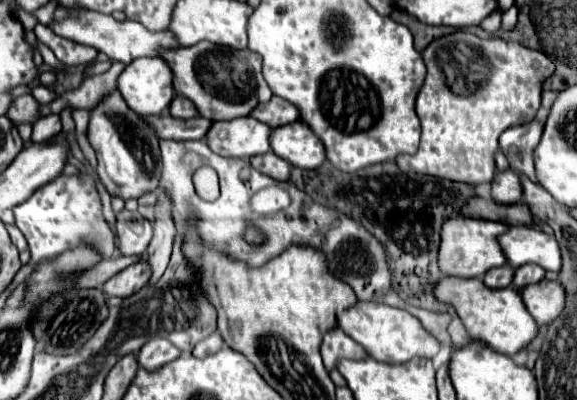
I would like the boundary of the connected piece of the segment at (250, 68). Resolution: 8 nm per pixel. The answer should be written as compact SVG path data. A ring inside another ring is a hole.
M209 41L191 47L175 47L161 51L161 59L173 73L173 89L177 95L191 99L201 117L209 121L225 121L251 113L259 103L273 95L261 73L261 57L249 49L237 51Z

